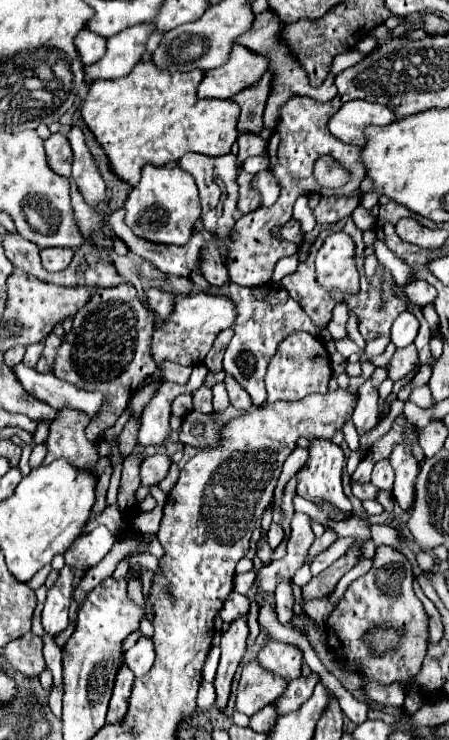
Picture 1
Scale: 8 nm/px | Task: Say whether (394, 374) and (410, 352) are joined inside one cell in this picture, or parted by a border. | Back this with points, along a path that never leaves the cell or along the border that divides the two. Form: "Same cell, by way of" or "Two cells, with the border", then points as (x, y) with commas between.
Same cell, by way of (400, 370)

